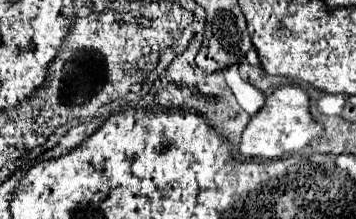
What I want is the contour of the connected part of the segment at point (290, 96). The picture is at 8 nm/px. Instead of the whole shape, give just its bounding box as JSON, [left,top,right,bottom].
[238,86,322,158]

